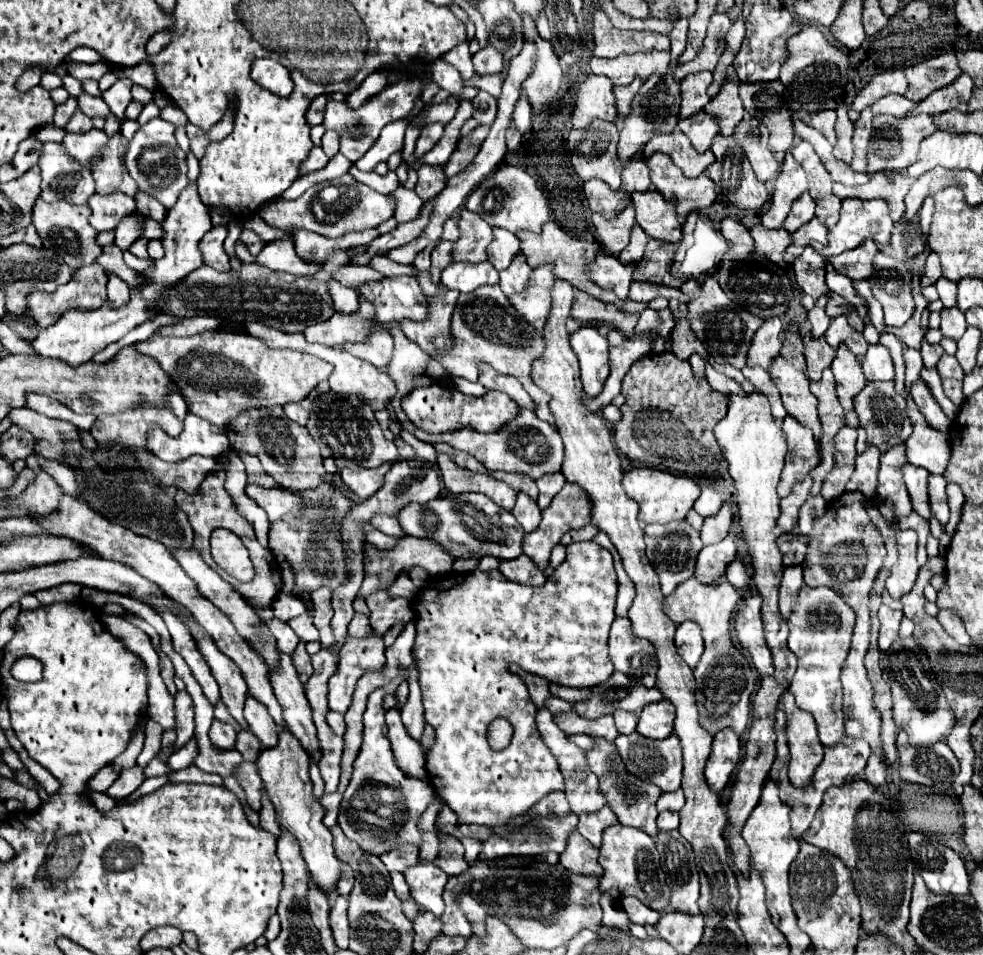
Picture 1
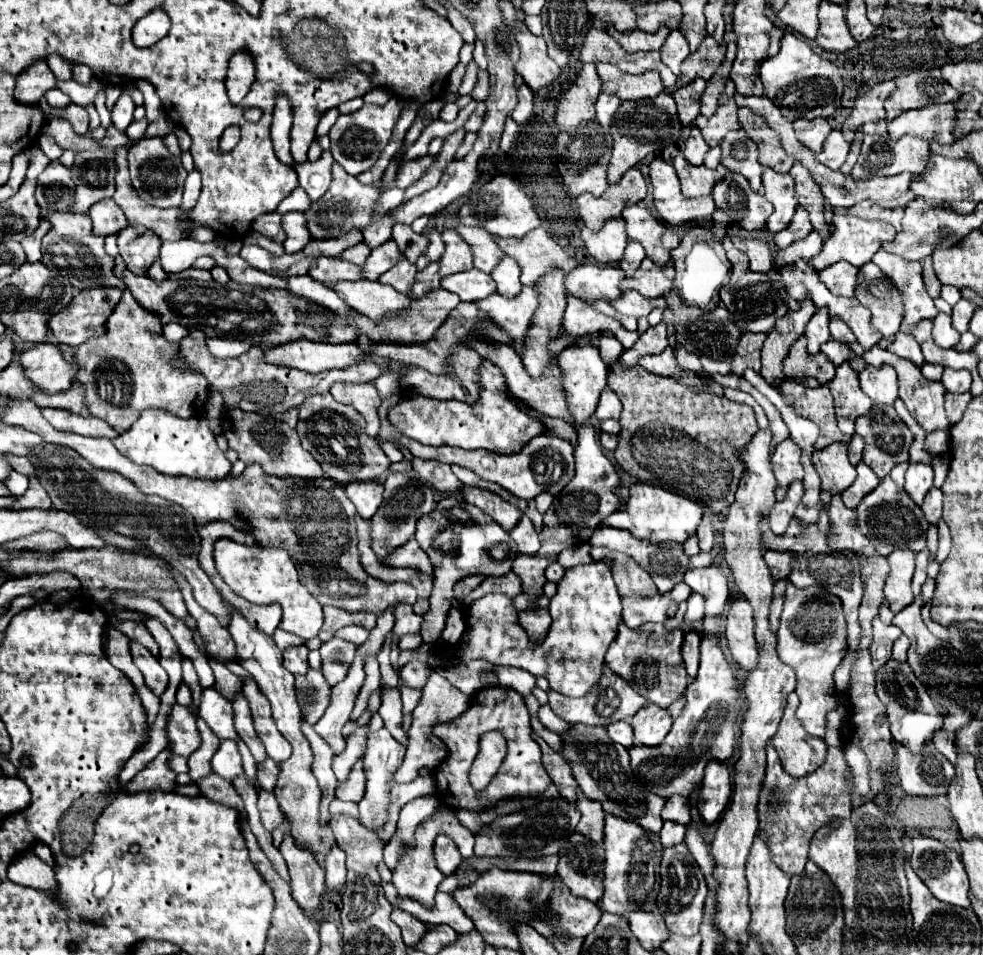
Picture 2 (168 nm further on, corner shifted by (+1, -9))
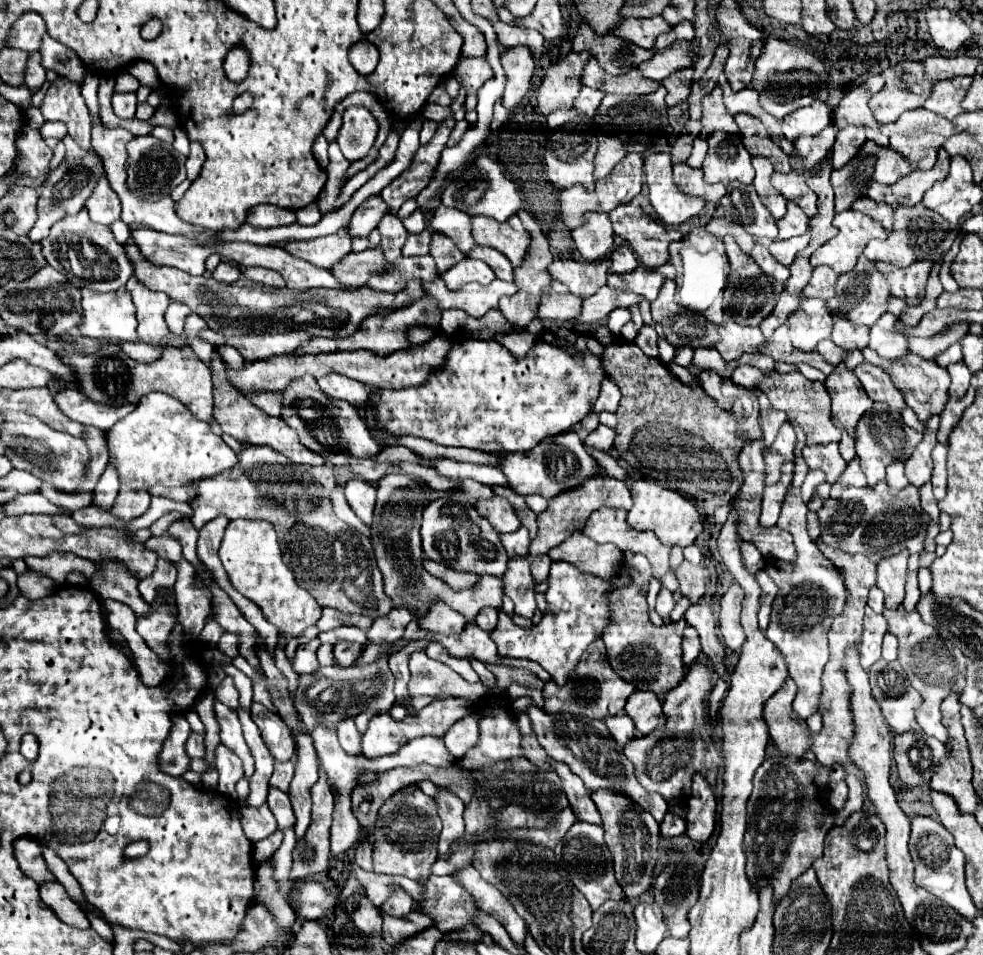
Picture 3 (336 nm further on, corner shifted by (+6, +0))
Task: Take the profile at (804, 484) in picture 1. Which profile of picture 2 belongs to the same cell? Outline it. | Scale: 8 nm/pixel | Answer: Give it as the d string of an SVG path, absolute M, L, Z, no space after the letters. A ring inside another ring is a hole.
M793 482L789 486L787 498L781 502L775 502L775 510L771 510L771 514L769 514L769 528L773 530L773 534L783 534L787 530L787 524L793 518L797 506L801 502L801 494L803 494L803 484Z

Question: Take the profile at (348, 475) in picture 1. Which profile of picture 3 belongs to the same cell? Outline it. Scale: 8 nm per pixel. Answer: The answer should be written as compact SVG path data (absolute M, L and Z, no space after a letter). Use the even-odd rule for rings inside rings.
M352 479L344 485L344 493L352 511L362 519L362 523L370 525L374 503L376 503L376 485Z

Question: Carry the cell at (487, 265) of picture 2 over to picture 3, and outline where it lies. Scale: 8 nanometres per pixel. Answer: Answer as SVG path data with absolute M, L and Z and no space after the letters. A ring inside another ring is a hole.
M438 205L428 227L436 233L444 233L446 237L450 237L462 253L468 253L476 245L474 237L470 237L470 217L458 209Z

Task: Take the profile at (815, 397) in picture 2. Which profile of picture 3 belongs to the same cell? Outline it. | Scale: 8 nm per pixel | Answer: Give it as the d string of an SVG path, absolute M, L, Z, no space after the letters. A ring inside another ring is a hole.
M738 365L734 369L732 381L740 387L764 391L774 409L782 409L788 415L788 421L796 421L804 429L808 445L828 445L832 441L840 441L842 431L834 427L830 419L830 397L822 383L810 383L802 373L764 373L750 365Z

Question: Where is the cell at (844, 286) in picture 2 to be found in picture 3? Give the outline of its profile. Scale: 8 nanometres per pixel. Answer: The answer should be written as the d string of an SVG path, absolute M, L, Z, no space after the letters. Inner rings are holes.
M816 267L812 273L812 279L808 281L808 285L804 287L804 295L806 297L818 297L818 299L830 299L834 297L834 285L836 285L838 275L832 269Z

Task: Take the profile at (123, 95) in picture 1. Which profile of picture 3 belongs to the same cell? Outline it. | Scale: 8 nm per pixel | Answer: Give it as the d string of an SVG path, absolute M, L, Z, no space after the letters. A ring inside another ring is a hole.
M116 93L112 99L112 105L114 105L114 113L120 119L134 119L136 105L138 105L136 93Z

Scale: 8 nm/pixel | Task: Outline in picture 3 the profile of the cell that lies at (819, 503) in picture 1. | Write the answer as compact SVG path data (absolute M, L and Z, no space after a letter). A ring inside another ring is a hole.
M794 425L794 431L798 435L796 459L794 459L794 465L796 465L794 467L794 479L792 479L792 485L786 493L782 513L780 513L776 525L794 537L796 561L794 563L780 561L780 559L768 559L766 561L764 571L778 585L778 595L774 599L774 605L772 605L772 615L770 615L770 625L766 629L766 637L784 655L784 661L788 665L788 673L798 687L798 695L796 695L794 705L792 705L794 711L798 713L798 717L808 719L810 715L814 715L818 711L818 701L820 701L820 691L822 691L820 677L822 677L822 669L828 661L828 637L826 635L828 635L828 629L830 629L834 617L838 617L838 613L842 613L846 589L842 585L840 571L834 567L834 563L830 563L818 551L818 547L810 541L808 531L806 531L808 507L800 497L800 485L808 473L808 465L802 459L802 449L806 445L806 437L804 437L802 429L798 429L798 425Z

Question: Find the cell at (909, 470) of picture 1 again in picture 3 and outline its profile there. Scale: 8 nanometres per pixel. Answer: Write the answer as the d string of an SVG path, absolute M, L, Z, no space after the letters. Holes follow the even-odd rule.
M938 415L930 417L930 421L926 421L924 439L918 443L912 457L906 461L906 477L916 487L922 487L932 477L932 457L930 457L930 453L932 453L932 449L936 445L938 423L940 423Z

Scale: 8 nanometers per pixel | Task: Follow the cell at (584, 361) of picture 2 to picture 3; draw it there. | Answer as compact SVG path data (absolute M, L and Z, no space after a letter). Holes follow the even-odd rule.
M462 339L462 341L456 341L452 343L448 355L446 355L446 361L430 375L430 379L424 383L424 385L416 385L416 387L410 387L410 389L398 389L398 391L378 391L374 397L372 397L372 403L374 403L374 409L376 409L376 423L392 433L392 435L414 435L414 437L422 437L422 439L428 439L432 443L438 443L438 445L446 445L446 447L474 447L474 449L480 449L480 451L488 451L492 453L492 449L496 453L516 453L516 451L530 451L532 447L536 447L542 439L546 437L554 437L554 435L560 435L560 433L566 433L570 431L578 421L582 421L582 417L586 417L586 413L590 413L588 409L594 405L594 401L598 399L598 391L600 391L600 383L606 375L602 373L602 363L600 363L600 357L594 357L590 355L588 351L582 355L582 357L570 357L562 347L558 345L552 345L552 343L544 343L544 341L538 341L524 357L514 357L504 345L500 345L498 341L494 339Z

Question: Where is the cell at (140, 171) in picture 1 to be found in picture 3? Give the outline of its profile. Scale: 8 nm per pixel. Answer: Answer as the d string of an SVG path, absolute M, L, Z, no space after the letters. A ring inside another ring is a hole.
M152 135L134 137L126 145L126 151L128 151L128 159L126 159L128 179L126 179L126 185L142 201L158 201L158 199L170 195L170 191L186 179L186 169L184 169L186 157L180 155L180 153L174 153L170 145L158 141Z

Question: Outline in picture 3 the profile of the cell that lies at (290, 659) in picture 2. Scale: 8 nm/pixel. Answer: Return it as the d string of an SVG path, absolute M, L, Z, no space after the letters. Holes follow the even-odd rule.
M312 639L310 643L306 643L306 645L300 645L298 649L296 649L296 657L294 657L294 661L292 661L292 667L294 667L294 671L296 673L314 673L314 671L318 671L318 667L320 667L320 663L318 663L318 659L316 659L316 651L318 651L318 647L320 647L322 643L318 641L318 639Z

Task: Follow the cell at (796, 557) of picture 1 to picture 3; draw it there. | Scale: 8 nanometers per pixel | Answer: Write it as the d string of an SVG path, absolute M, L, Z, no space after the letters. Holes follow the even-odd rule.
M742 541L740 543L740 553L742 553L742 559L744 559L744 567L750 569L752 575L756 575L758 571L764 569L764 557L760 555L760 551L754 545Z

